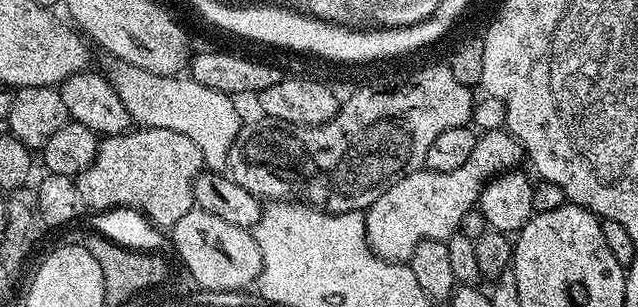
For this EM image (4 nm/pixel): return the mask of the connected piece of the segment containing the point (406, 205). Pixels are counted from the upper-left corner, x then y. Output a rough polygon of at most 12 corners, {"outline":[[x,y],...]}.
{"outline":[[508,130],[478,138],[463,169],[422,169],[364,212],[369,248],[408,261],[458,234],[494,176],[523,150]]}

